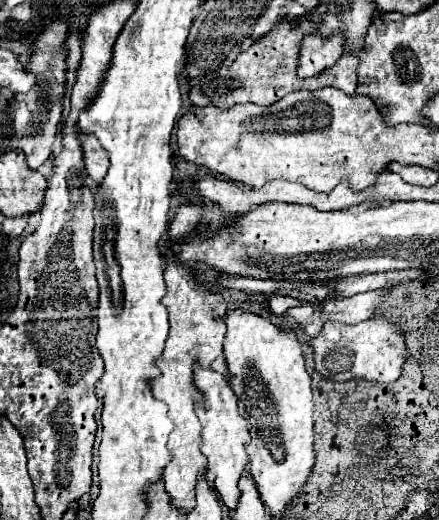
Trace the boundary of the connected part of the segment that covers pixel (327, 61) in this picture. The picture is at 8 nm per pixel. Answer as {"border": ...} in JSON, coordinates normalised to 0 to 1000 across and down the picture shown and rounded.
{"border":[[[765,60],[756,71],[729,71],[720,63],[702,63],[683,83],[683,121],[674,144],[683,152],[720,148],[733,137],[765,125],[774,106],[784,102],[784,67]]]}

